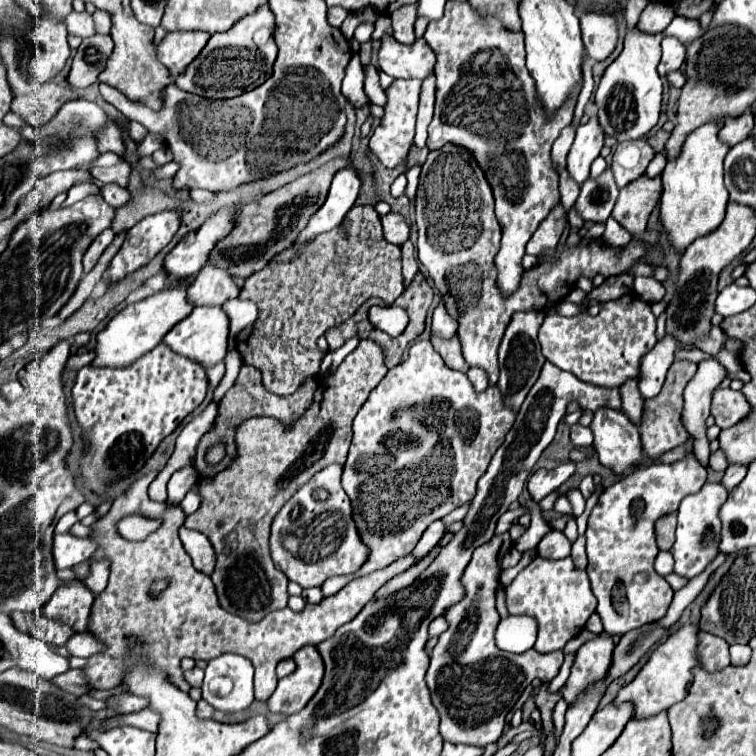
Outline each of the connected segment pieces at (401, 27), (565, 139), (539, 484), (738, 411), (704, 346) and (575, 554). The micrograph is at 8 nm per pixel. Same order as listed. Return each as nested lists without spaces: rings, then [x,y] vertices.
[[[412,4],[412,6],[402,6],[392,14],[394,38],[402,44],[412,44],[416,40],[414,36],[414,22],[418,18],[416,10],[418,10],[418,4]]]
[[[572,124],[566,126],[552,146],[552,164],[558,172],[566,168],[566,156],[568,156],[572,142],[574,142],[574,132],[576,132],[576,126],[572,126]]]
[[[572,462],[560,465],[553,470],[540,468],[528,480],[528,492],[530,492],[532,500],[540,502],[544,496],[548,496],[556,488],[560,488],[574,473],[575,465]]]
[[[716,388],[712,392],[712,408],[716,424],[720,428],[738,424],[750,412],[750,404],[742,396],[742,392],[734,392],[730,388]]]
[[[714,326],[710,328],[710,336],[706,340],[698,340],[698,344],[694,344],[698,350],[706,352],[706,354],[712,354],[716,356],[718,350],[724,346],[724,342],[728,340],[728,336],[724,334],[724,330],[720,326]]]
[[[580,534],[578,538],[576,538],[576,542],[572,544],[572,560],[574,560],[574,564],[578,564],[578,568],[586,568],[586,550],[584,550],[584,534]]]

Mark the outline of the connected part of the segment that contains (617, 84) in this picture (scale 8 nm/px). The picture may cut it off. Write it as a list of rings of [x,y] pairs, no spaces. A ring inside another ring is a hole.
[[[676,16],[670,26],[656,36],[642,34],[636,28],[626,34],[622,54],[606,68],[596,88],[598,120],[608,136],[614,136],[618,142],[644,138],[658,124],[662,102],[662,80],[656,72],[656,66],[660,62],[660,40],[664,36],[676,36],[680,42],[692,42],[702,34],[704,30],[700,28],[698,20],[688,20],[682,16]]]

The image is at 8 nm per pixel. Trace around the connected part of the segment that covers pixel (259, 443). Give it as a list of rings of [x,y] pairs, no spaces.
[[[362,340],[360,346],[344,358],[344,362],[330,374],[322,374],[316,382],[318,388],[314,392],[314,402],[310,408],[298,418],[292,426],[284,426],[276,418],[248,418],[236,430],[236,458],[234,462],[214,476],[212,482],[198,482],[194,490],[202,496],[200,508],[184,520],[184,526],[190,530],[198,530],[206,534],[216,550],[216,568],[212,574],[212,582],[218,592],[218,602],[226,612],[232,612],[250,622],[262,620],[266,614],[286,608],[288,604],[288,578],[274,566],[270,558],[270,522],[284,506],[284,502],[306,484],[318,470],[336,462],[344,464],[348,446],[352,440],[352,420],[362,408],[364,400],[368,400],[370,392],[378,386],[378,382],[386,376],[388,368],[384,364],[382,348],[372,340]]]

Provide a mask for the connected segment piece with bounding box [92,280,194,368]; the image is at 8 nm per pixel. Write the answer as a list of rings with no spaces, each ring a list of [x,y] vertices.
[[[172,280],[164,290],[156,292],[154,296],[148,296],[136,304],[126,306],[122,312],[118,312],[108,326],[98,334],[98,346],[96,346],[96,358],[92,366],[110,366],[110,368],[124,368],[132,364],[136,358],[150,352],[156,344],[162,342],[166,332],[174,328],[180,320],[190,316],[194,310],[194,304],[186,298],[188,282],[186,280]]]

